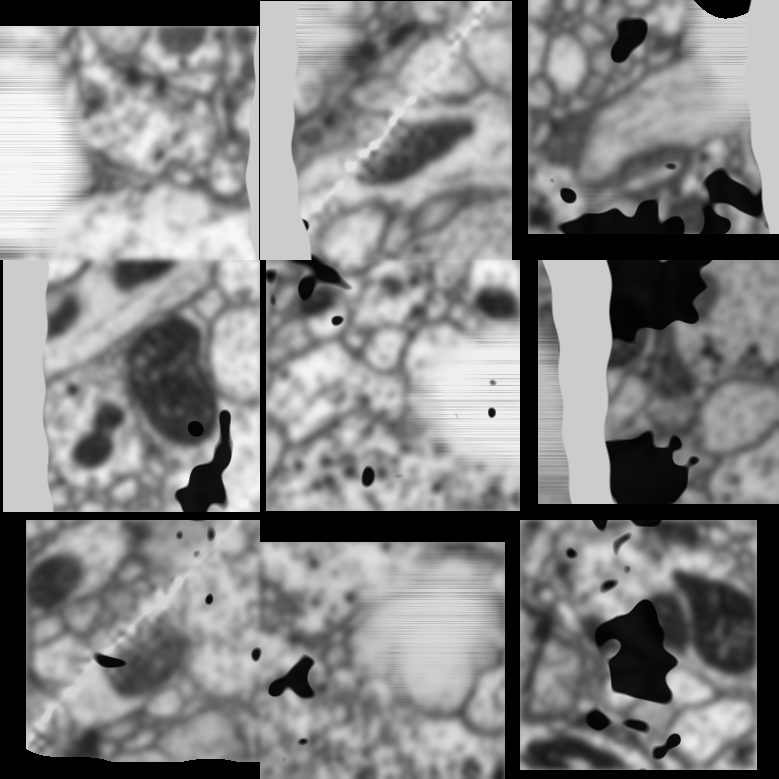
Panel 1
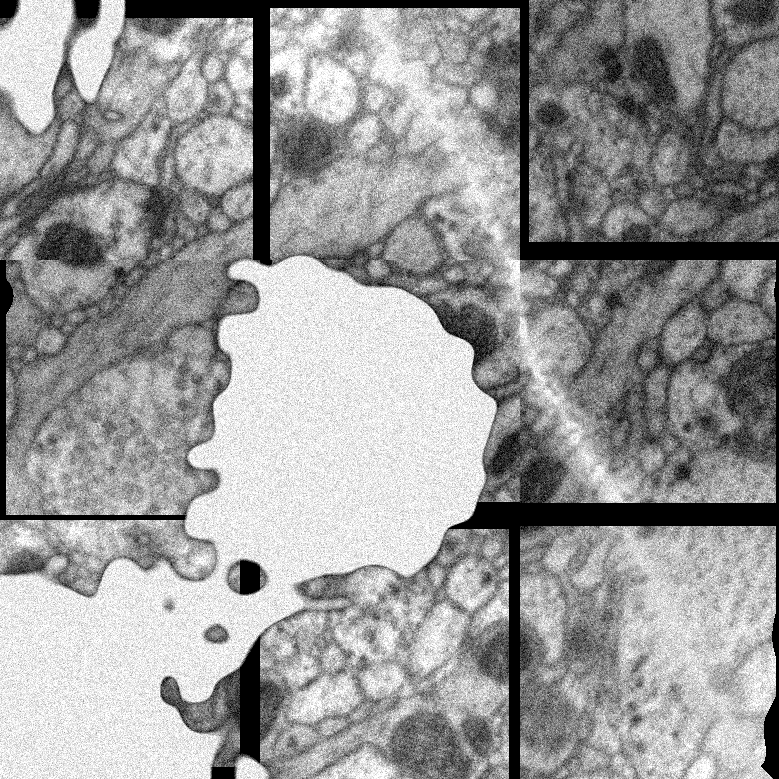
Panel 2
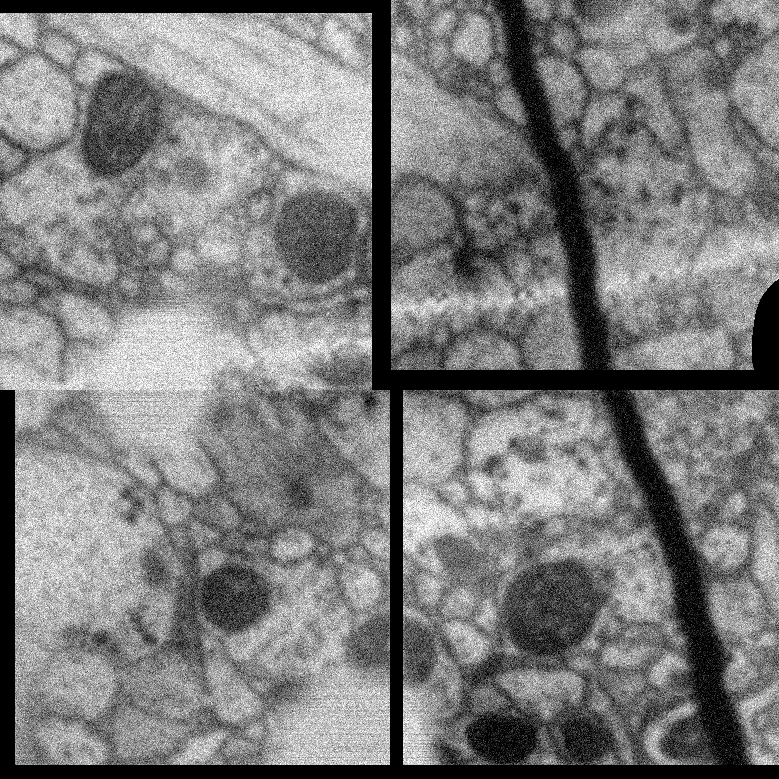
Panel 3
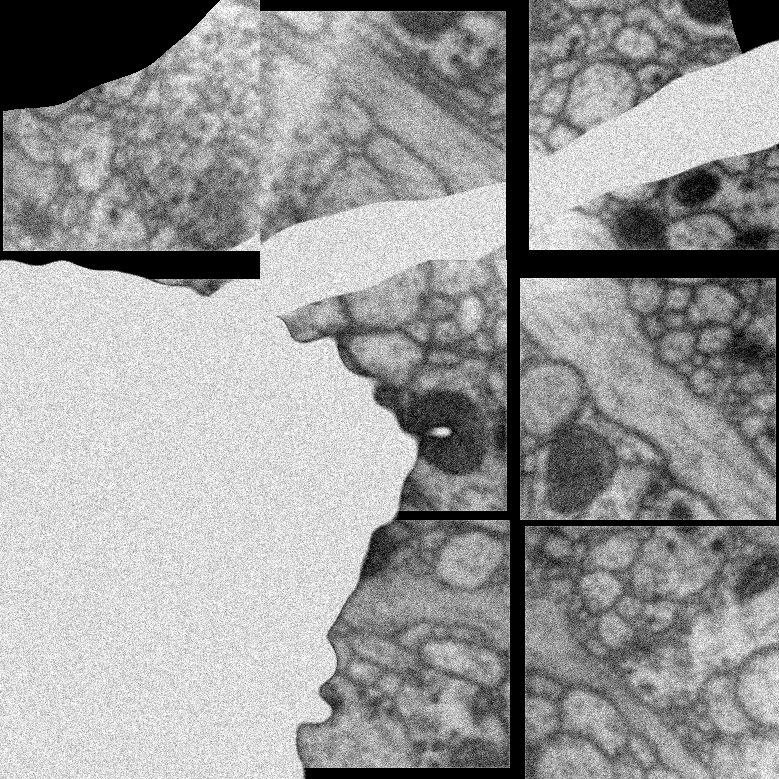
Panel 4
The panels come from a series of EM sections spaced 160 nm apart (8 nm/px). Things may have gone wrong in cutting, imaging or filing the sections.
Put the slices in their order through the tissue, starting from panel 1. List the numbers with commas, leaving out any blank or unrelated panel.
1, 3, 4, 2

